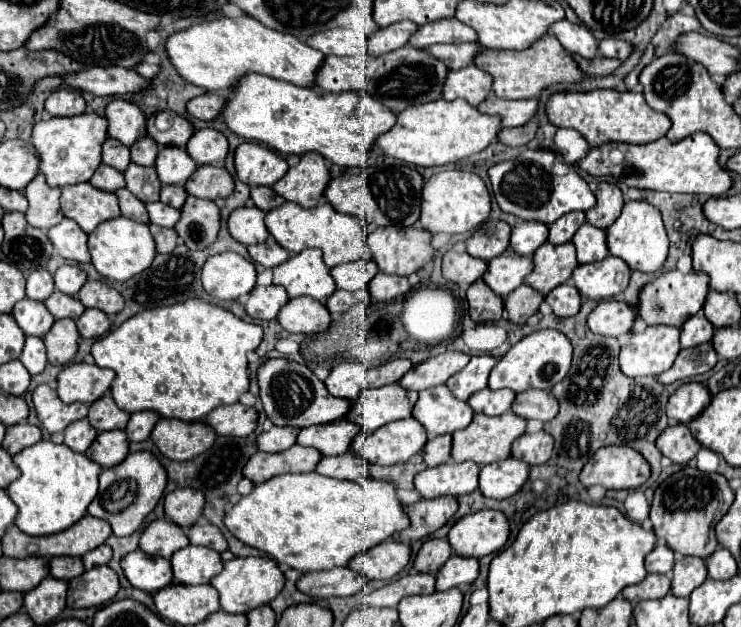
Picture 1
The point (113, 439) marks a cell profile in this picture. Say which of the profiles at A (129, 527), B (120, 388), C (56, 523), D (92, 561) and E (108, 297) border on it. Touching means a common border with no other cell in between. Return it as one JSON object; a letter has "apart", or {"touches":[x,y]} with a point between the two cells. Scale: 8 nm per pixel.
{"A":{"touches":[117,464]},"B":"apart","C":{"touches":[93,461]},"D":"apart","E":"apart"}

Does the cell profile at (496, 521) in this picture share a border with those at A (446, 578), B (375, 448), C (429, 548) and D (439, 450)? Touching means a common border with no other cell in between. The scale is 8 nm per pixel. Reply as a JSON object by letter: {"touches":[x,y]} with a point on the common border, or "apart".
{"A":{"touches":[465,556]},"B":"apart","C":{"touches":[449,545]},"D":"apart"}

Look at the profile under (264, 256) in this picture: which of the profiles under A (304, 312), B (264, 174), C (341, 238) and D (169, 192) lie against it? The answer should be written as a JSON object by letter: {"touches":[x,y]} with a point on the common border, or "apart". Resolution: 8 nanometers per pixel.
{"A":"apart","B":"apart","C":{"touches":[280,245]},"D":"apart"}

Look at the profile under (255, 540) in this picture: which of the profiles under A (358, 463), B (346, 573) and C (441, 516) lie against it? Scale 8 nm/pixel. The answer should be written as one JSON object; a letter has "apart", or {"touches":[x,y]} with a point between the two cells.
{"A":{"touches":[338,477]},"B":{"touches":[325,569]},"C":{"touches":[409,521]}}

